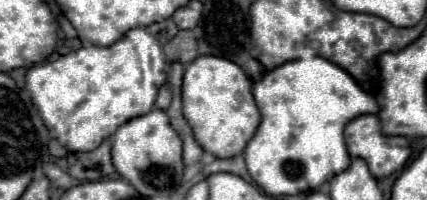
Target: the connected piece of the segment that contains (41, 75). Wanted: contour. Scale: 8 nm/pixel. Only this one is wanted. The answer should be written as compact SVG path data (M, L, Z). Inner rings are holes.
M133 28L121 40L117 40L115 44L111 44L107 48L99 48L99 46L79 48L79 50L73 50L73 52L57 58L55 62L31 66L27 70L27 76L25 76L27 90L39 110L45 126L49 128L51 138L55 138L69 152L89 152L89 150L95 150L105 138L109 138L127 120L153 110L157 90L165 82L167 60L165 60L159 40L155 36L151 38L147 34L149 32L145 28Z

